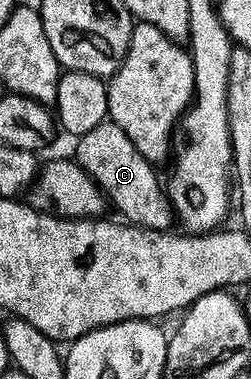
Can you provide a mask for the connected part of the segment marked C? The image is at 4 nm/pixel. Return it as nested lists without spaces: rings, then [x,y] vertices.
[[[110,119],[98,123],[94,131],[86,131],[75,142],[76,154],[74,160],[81,165],[86,172],[95,179],[103,191],[105,198],[121,213],[129,225],[141,225],[143,229],[171,230],[174,225],[172,202],[168,200],[165,186],[156,178],[153,162],[146,160],[130,143],[130,135],[122,131]]]

